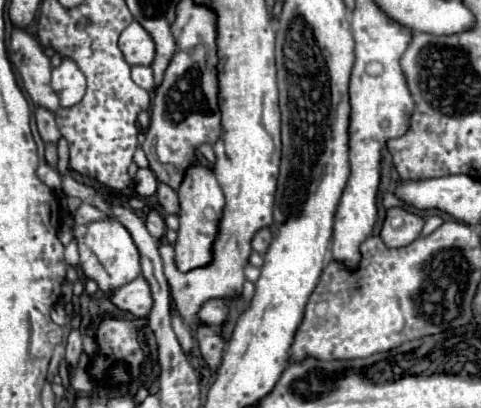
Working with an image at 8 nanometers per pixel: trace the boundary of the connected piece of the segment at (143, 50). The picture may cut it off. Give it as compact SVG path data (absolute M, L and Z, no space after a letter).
M132 21L120 35L118 47L128 65L150 65L154 61L154 41L144 31L144 27Z

